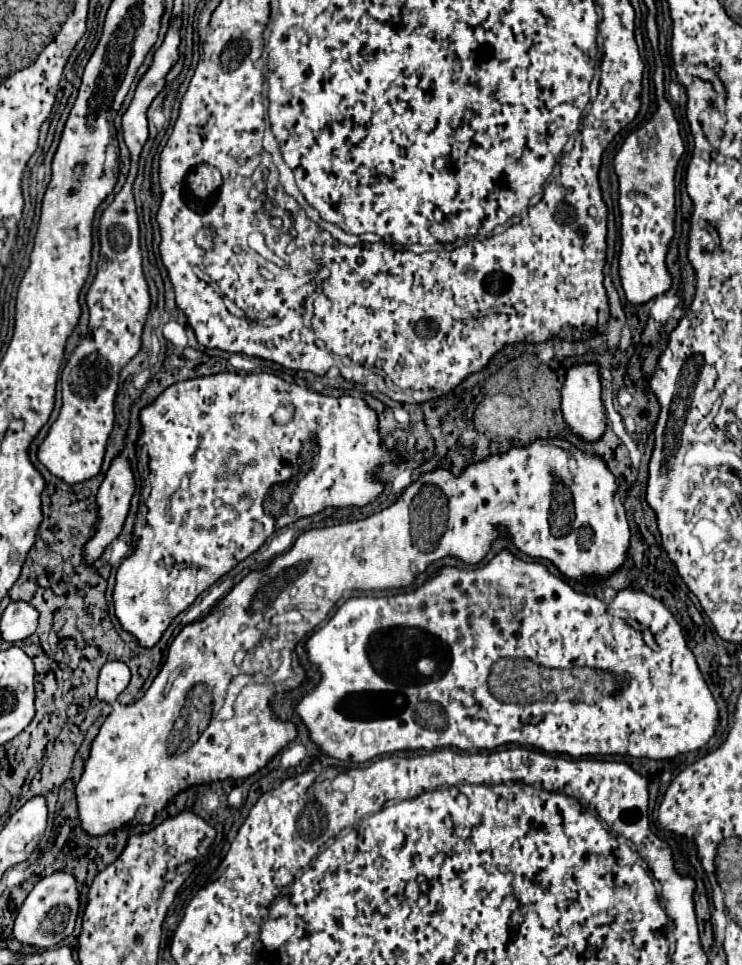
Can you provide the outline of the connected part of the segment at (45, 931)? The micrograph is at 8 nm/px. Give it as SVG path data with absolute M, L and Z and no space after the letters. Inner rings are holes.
M53 873L41 879L23 901L13 925L13 935L23 945L51 949L73 933L77 913L79 913L79 891L75 877L69 873Z

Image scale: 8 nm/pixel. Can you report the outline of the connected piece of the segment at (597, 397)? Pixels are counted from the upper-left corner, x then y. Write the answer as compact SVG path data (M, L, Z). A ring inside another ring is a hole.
M589 363L589 365L577 365L571 367L565 375L565 385L563 385L563 403L561 403L561 411L563 417L567 421L567 425L571 427L571 431L581 437L583 441L599 441L607 429L605 423L605 407L603 407L603 399L601 399L601 383L599 383L599 373L597 373L597 365Z

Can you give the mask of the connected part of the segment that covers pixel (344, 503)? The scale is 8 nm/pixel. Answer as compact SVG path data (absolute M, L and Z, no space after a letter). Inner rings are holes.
M215 373L215 375L205 375L205 377L195 377L195 379L185 379L175 385L169 385L153 403L141 409L139 413L141 419L141 431L143 431L143 443L147 447L149 455L149 485L151 485L151 495L145 501L147 513L143 521L143 513L139 513L135 531L133 531L133 551L129 557L123 559L123 563L117 569L117 583L113 589L113 603L115 603L115 617L119 619L121 627L131 633L141 647L155 647L171 621L185 611L199 593L209 589L217 579L221 579L225 573L229 573L239 561L255 553L267 537L271 537L277 529L283 525L295 523L301 517L311 517L327 507L333 509L345 509L345 507L365 507L373 503L385 489L385 481L377 477L377 469L385 463L393 463L397 457L395 451L387 449L379 437L379 419L377 413L359 397L343 395L343 397L325 397L321 393L315 393L309 387L301 387L295 383L287 383L281 377L273 373ZM281 403L291 403L295 407L295 415L287 425L279 425L273 421L273 413Z

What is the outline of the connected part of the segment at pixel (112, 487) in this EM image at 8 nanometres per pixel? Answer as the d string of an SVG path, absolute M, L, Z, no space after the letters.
M123 457L113 459L113 463L111 463L101 487L99 487L99 493L97 493L97 507L99 507L97 531L83 547L83 559L85 559L87 565L93 565L103 555L105 547L111 541L115 541L117 535L121 533L121 529L125 525L125 519L127 519L127 513L129 513L129 503L131 503L133 493L135 493L135 477L133 477L133 471L129 467L129 461L123 459Z

